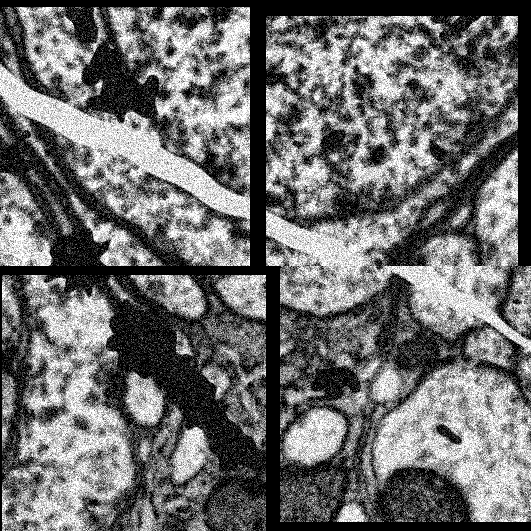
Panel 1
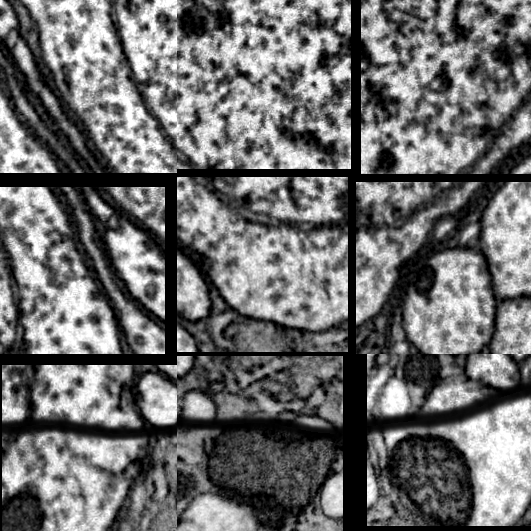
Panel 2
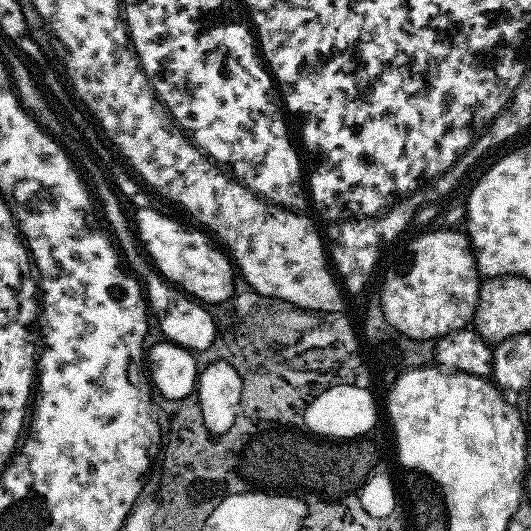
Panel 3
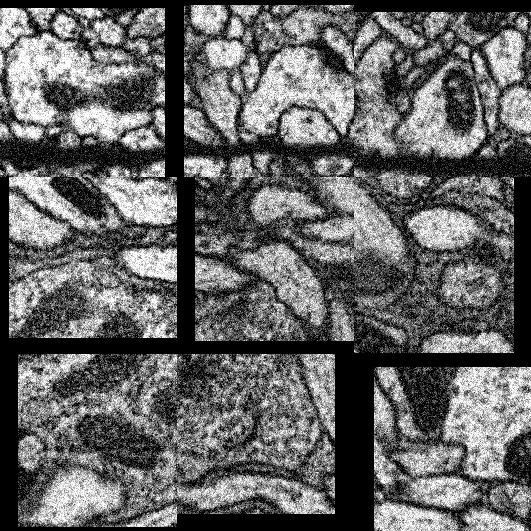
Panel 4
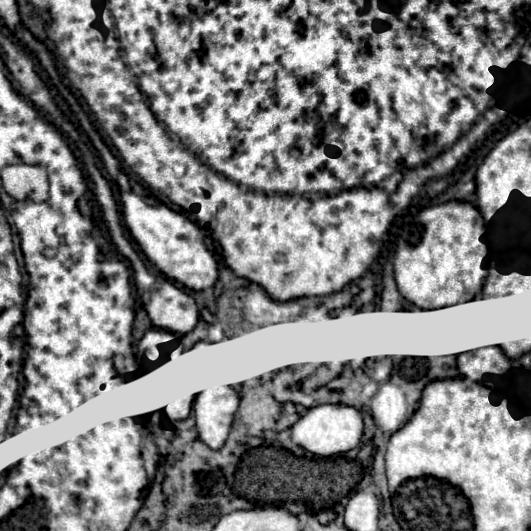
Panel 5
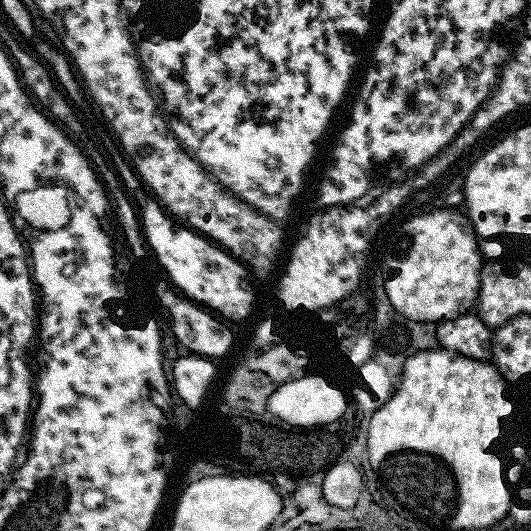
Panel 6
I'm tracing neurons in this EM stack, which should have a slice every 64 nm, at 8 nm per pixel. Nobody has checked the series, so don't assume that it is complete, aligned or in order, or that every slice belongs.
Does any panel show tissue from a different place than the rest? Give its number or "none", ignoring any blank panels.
4

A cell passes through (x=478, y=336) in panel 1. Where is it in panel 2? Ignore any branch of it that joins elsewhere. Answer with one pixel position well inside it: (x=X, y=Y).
(x=492, y=365)

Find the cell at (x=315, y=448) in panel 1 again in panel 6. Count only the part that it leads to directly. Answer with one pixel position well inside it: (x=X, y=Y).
(x=310, y=402)

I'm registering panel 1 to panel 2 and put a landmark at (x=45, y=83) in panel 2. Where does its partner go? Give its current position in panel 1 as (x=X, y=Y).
(x=34, y=79)

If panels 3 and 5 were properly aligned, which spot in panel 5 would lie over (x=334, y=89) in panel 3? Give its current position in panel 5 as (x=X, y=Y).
(x=332, y=52)

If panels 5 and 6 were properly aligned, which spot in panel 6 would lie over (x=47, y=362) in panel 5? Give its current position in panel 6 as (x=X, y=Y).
(x=62, y=376)

